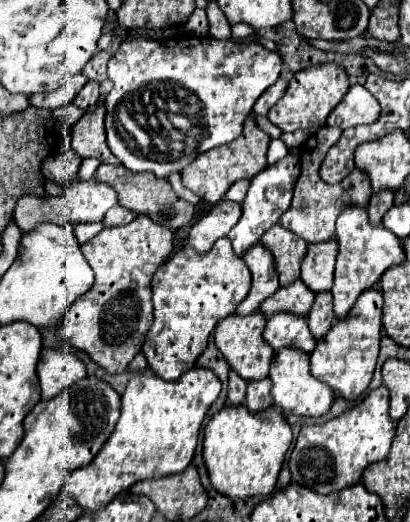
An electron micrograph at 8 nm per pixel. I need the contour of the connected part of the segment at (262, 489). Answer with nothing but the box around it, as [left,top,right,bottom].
[203,406,291,502]

